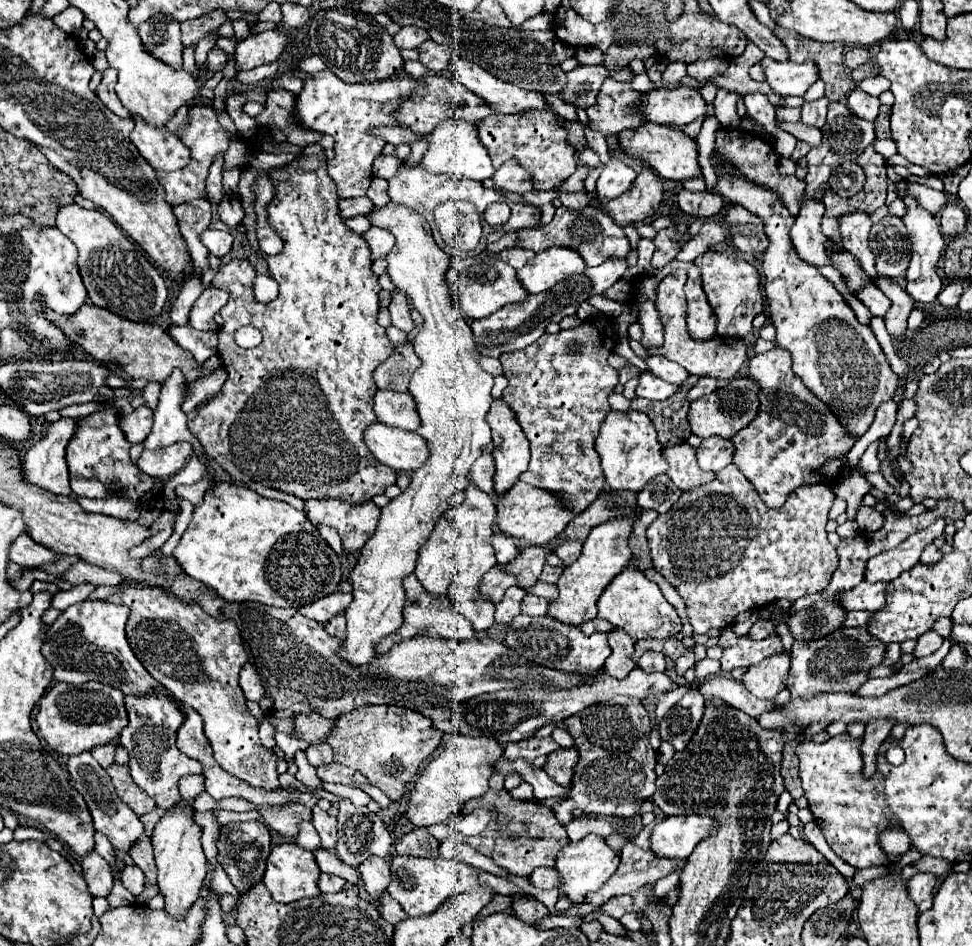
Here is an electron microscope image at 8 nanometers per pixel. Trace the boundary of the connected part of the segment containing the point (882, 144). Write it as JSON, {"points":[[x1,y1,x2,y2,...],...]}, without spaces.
{"points":[[891,138,876,139,873,145,875,150,878,153,881,153,885,159,888,159,897,153,896,145]]}

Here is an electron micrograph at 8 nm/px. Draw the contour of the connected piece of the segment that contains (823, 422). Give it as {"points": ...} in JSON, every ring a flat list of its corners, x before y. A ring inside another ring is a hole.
{"points":[[773,349,769,353,755,353,749,359,749,373,759,383,761,393,761,409,759,417,747,425,747,429,741,429,731,437,735,445,733,463,739,465,739,469,745,473,745,477,751,479,753,487,757,489,759,497,765,501,767,507,779,507,787,499,787,493,791,489,797,489,799,485,813,485,813,483,829,483,835,485,841,477,841,471,845,473,843,455,853,447,853,439,845,437,843,429,839,429,839,421,835,421,835,415,823,405,815,395,795,377,791,371,791,353,783,353,781,349]]}

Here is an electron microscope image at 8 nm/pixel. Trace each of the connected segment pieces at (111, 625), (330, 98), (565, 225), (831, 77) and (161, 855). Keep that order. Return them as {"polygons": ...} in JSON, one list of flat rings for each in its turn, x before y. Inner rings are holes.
{"polygons":[[[85,599,61,611,55,623,47,629,47,639,41,649,43,657,53,667,55,681,65,681,71,685,101,681,123,693,149,693,161,689,161,685,135,657,125,637,129,613,131,609,127,605,109,603,105,599]],[[331,69,315,73,311,81,305,83,303,91,297,95,295,113,299,123,331,135,335,139,335,159,327,161,329,175,337,185,337,195,341,199,361,197,371,185,371,167,373,161,383,155,385,139,371,135,369,131,383,125,399,125,395,111,403,101,415,95,423,85,423,79,413,77,391,77,381,81,363,81,363,83,345,83]],[[563,205,557,207,555,217,553,217,551,223,547,223,539,229,519,229,519,231,507,233,497,243,489,243,487,249,493,251,493,253,499,253,501,249,507,249,507,247,513,247,513,245,531,249,535,253,545,251,547,247,553,247,553,245,567,245,571,249,579,249,579,253,583,253,583,261,587,265,599,265,599,263,603,263,611,257,625,259,627,253,631,251,629,239,625,237,623,229,607,213,603,213,601,209,595,209,595,207,585,207,581,211,569,211]],[[775,27,773,33,789,47,791,61,813,61,817,65,819,79,825,81,825,97,829,101,843,101,845,95,855,87,855,81,843,63,843,43,819,43,783,27]],[[183,775,179,779,179,793,181,801,165,811,165,815,157,821,151,843,153,843,153,853,157,861,157,883,159,891,165,895,165,909,173,917,183,917,187,907,195,903,199,897,199,889,203,887,203,879,207,875,207,859,201,847,201,827,193,819,195,817,195,807,193,801,199,793,205,791,205,779,203,775]]]}

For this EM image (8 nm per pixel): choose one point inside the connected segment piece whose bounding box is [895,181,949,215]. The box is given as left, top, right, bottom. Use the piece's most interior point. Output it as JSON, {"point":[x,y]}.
{"point":[933,201]}

